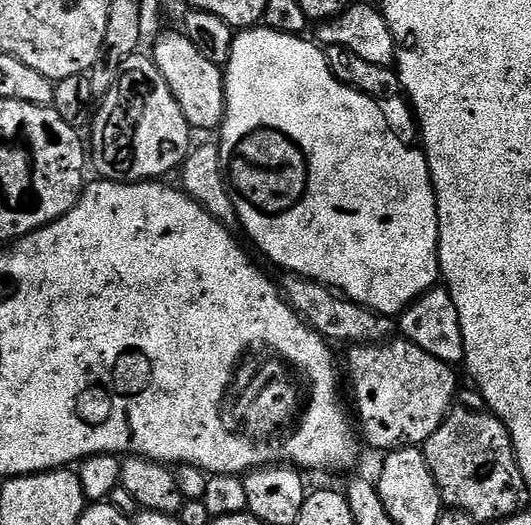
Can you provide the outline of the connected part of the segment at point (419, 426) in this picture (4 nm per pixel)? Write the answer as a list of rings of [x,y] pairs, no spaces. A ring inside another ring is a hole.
[[[392,338],[382,344],[361,344],[350,349],[351,352],[347,356],[347,368],[345,364],[345,376],[351,379],[351,396],[355,399],[355,408],[353,404],[353,412],[357,417],[357,428],[361,433],[362,439],[371,448],[380,448],[380,453],[386,454],[397,448],[413,448],[422,446],[435,433],[447,416],[447,413],[452,411],[453,405],[457,400],[457,387],[455,388],[455,371],[452,365],[447,364],[445,361],[439,361],[431,354],[427,354],[425,350],[421,350],[420,346],[415,345],[413,342],[404,338]]]

